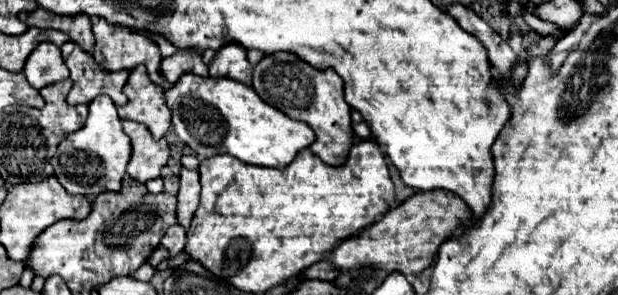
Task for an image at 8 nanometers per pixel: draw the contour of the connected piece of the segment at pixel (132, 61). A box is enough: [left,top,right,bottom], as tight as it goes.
[93,18,171,88]

